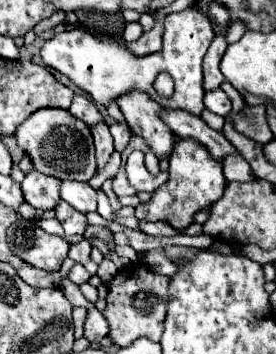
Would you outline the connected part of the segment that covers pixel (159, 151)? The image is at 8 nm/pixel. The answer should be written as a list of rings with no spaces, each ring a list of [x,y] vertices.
[[[132,90],[116,98],[132,134],[138,134],[156,152],[156,156],[168,158],[172,154],[172,130],[158,118],[158,102],[146,92]]]

